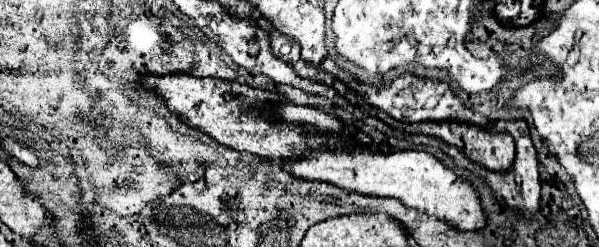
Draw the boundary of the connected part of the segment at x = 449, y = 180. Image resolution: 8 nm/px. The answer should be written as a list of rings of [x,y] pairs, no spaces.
[[[395,151],[395,155],[315,155],[315,159],[295,159],[295,163],[283,163],[283,169],[295,177],[327,181],[345,191],[357,191],[375,197],[395,197],[407,207],[447,219],[447,223],[453,223],[453,227],[459,227],[461,231],[477,231],[487,225],[487,213],[483,211],[479,193],[473,183],[457,177],[453,169],[445,167],[437,157],[425,151]]]

